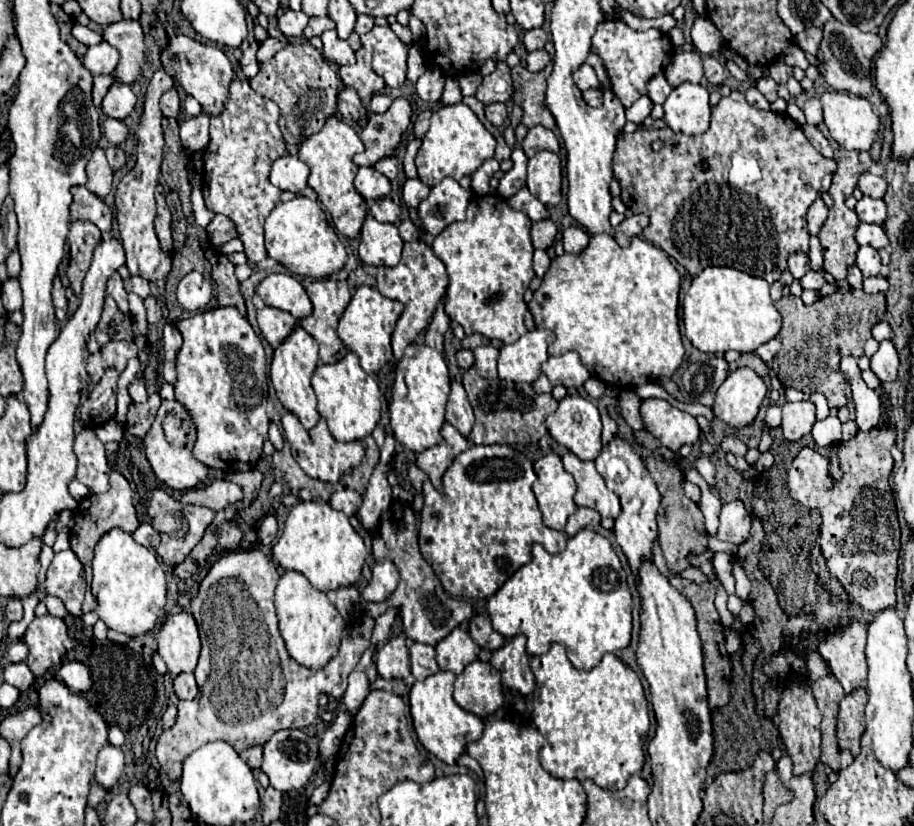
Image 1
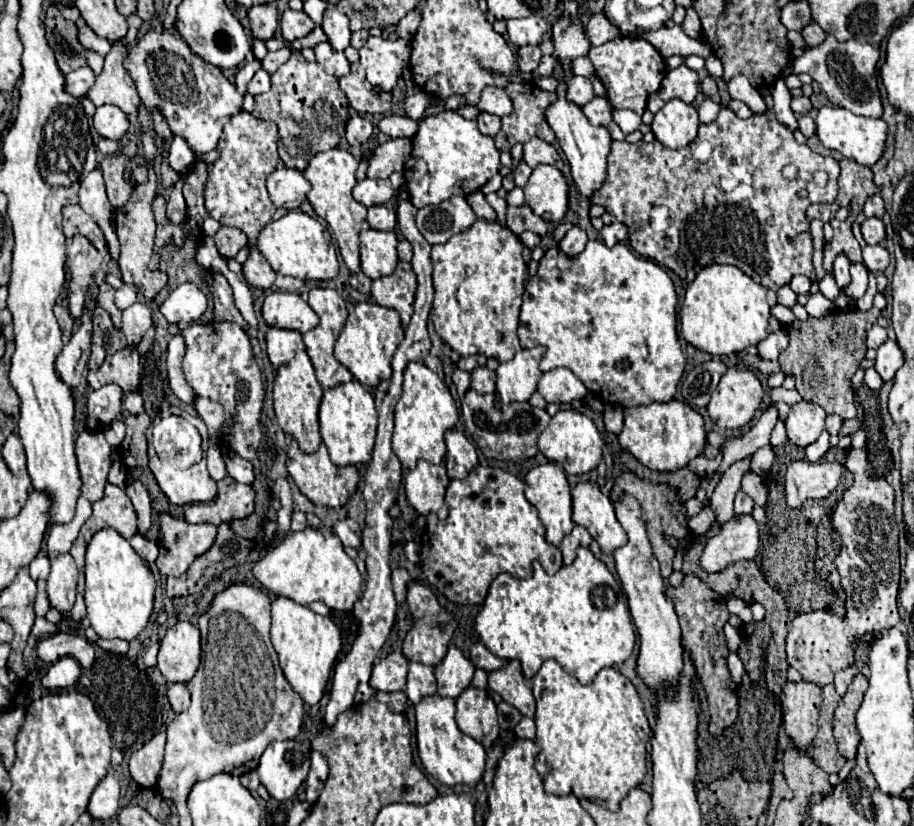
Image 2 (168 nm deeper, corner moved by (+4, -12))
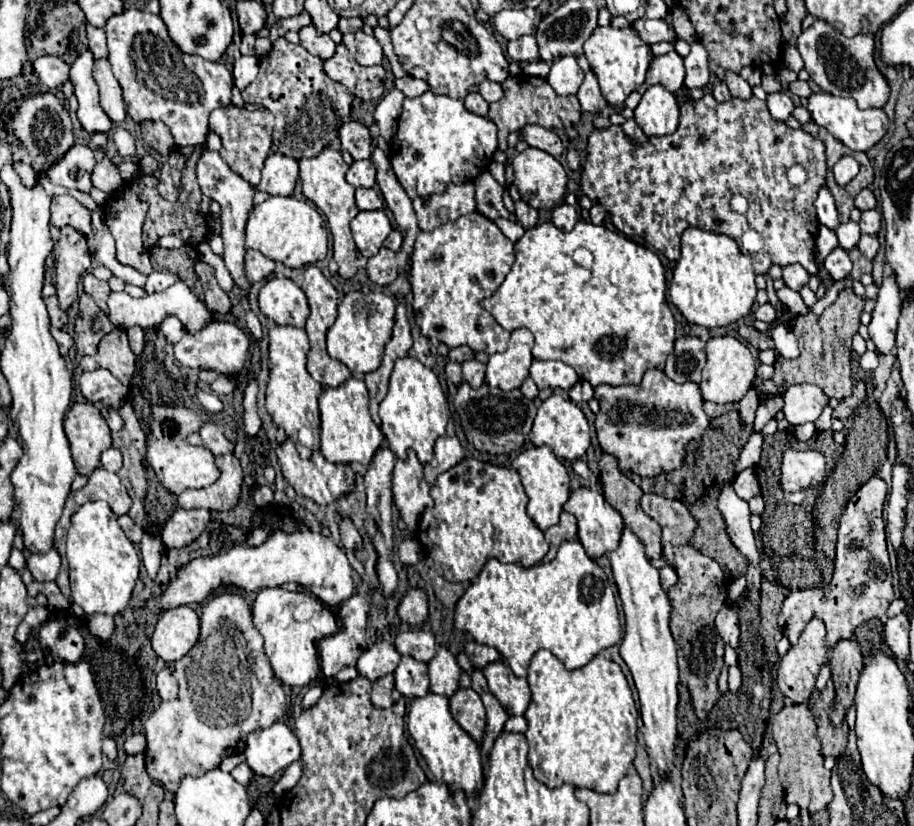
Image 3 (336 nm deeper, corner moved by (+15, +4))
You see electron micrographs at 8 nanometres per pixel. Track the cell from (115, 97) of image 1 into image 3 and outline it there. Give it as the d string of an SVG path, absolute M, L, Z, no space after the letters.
M89 50L83 52L71 66L69 80L79 100L77 118L85 132L89 134L105 132L107 134L113 128L113 122L109 120L109 116L103 112L99 104L99 88L91 76L91 68L93 68L93 56Z

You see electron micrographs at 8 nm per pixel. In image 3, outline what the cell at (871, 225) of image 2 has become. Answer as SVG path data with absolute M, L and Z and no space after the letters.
M865 210L859 222L861 234L877 234L881 228L881 214L877 210Z

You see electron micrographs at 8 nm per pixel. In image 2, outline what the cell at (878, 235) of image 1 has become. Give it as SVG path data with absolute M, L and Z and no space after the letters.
M880 244L864 246L862 248L862 258L864 258L864 264L868 266L870 272L886 270L886 266L888 266L888 250Z

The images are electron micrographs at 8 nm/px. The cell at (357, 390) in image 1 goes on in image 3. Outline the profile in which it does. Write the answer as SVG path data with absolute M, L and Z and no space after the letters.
M349 378L339 388L325 388L319 396L321 454L331 464L369 464L375 450L385 442L383 432L369 414L369 394L363 380Z

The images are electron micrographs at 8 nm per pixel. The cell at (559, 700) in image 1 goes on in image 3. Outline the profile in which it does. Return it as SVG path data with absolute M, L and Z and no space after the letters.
M539 650L531 664L527 682L531 688L531 702L525 712L529 730L525 732L529 742L529 766L539 782L547 788L559 788L561 784L573 784L575 788L589 788L603 794L617 792L617 782L629 772L635 758L637 744L637 718L631 688L619 664L595 656L587 666L567 670L563 662L549 650Z

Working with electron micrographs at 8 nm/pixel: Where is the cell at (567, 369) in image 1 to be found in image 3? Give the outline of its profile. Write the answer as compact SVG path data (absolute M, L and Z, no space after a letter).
M533 360L531 378L539 390L545 390L545 388L571 390L579 382L577 372L559 360L547 360L547 362Z

